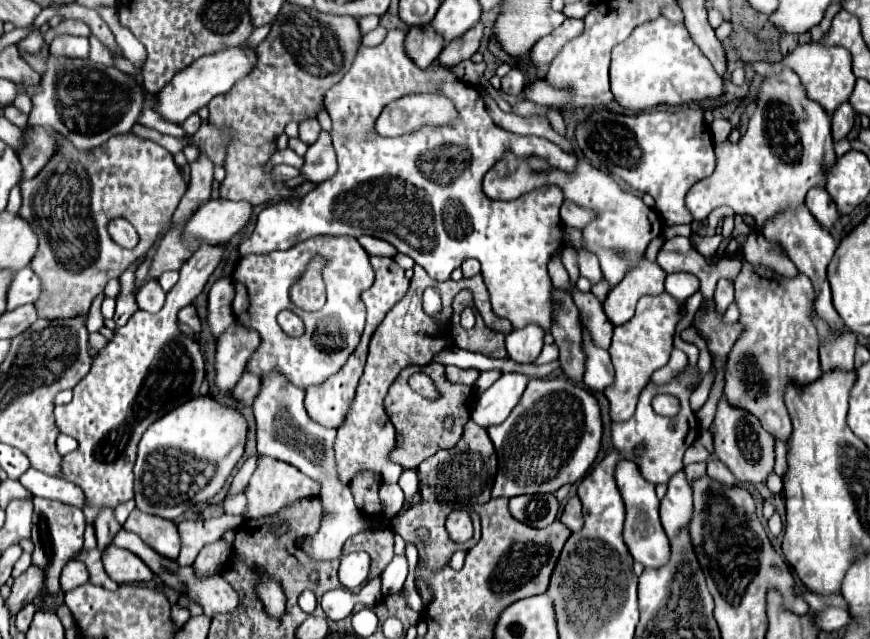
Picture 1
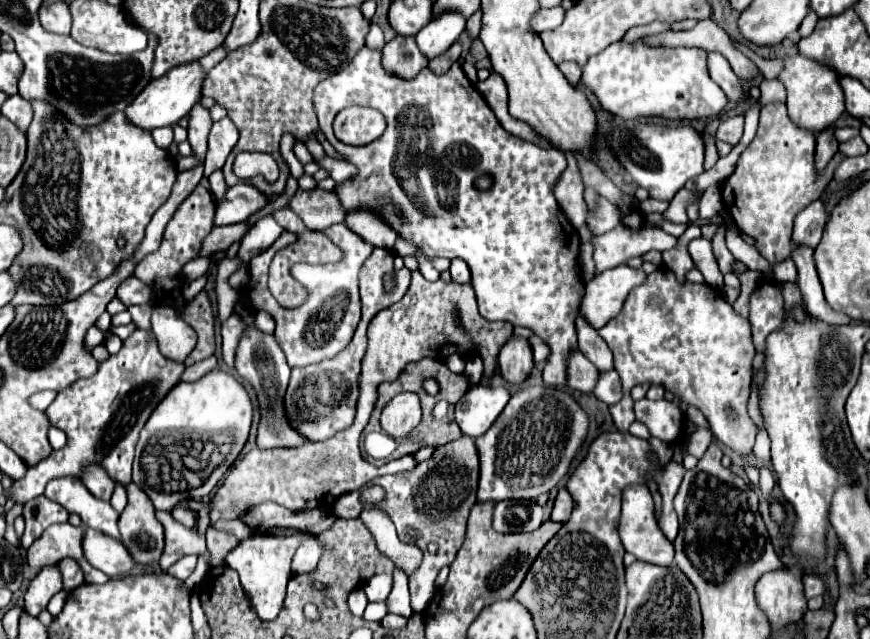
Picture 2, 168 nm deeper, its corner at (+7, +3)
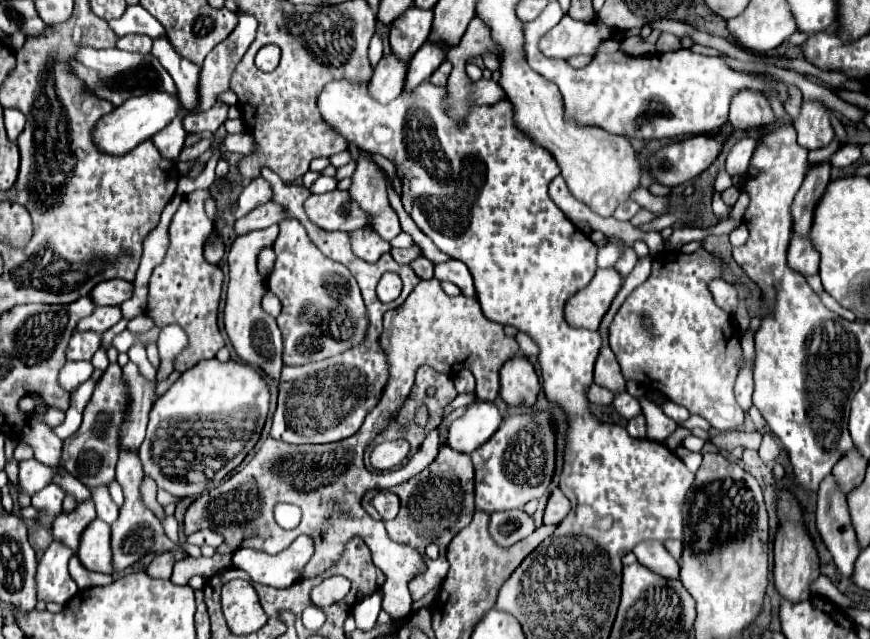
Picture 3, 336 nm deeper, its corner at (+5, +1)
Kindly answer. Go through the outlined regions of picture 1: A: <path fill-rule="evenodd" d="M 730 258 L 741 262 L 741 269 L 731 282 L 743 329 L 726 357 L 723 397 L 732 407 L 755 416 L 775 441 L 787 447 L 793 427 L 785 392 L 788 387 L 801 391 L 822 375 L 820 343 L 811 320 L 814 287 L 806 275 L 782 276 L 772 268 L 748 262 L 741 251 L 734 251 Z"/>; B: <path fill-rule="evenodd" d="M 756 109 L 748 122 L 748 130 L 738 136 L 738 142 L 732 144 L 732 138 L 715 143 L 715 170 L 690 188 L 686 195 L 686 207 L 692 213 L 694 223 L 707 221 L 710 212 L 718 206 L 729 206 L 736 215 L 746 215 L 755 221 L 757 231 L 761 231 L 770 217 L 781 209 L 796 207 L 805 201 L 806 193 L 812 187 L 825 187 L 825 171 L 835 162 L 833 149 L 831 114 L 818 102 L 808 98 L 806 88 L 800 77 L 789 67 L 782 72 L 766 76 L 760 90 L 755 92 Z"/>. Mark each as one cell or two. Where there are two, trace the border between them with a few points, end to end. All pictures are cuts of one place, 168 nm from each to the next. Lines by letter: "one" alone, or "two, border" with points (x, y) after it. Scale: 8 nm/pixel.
A: one
B: one

